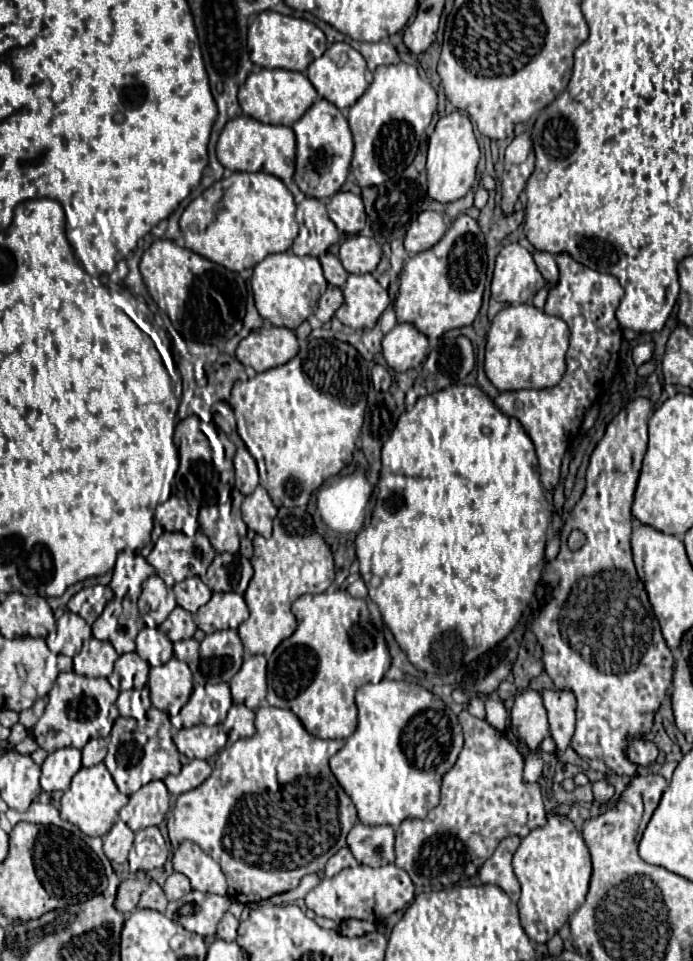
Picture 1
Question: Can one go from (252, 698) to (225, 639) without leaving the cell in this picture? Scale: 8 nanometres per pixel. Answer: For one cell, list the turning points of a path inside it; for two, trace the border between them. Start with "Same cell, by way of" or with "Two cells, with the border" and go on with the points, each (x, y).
Two cells, with the border (229, 683), (232, 681), (232, 678), (235, 677), (236, 672), (238, 672), (238, 670), (240, 670), (240, 668), (242, 667), (243, 659), (245, 656)

